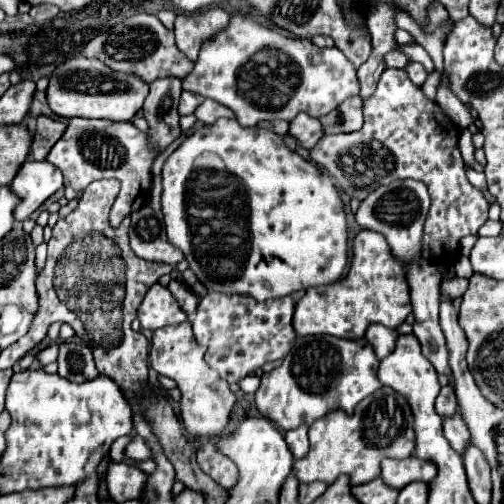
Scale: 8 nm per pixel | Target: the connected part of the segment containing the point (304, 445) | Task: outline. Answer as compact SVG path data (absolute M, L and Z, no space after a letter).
M304 427L292 429L292 431L288 431L288 433L284 435L284 439L286 439L286 443L288 443L288 447L290 447L290 451L292 451L292 455L294 455L296 461L302 459L302 457L306 457L306 453L308 453L308 449L310 449L308 429L304 429Z

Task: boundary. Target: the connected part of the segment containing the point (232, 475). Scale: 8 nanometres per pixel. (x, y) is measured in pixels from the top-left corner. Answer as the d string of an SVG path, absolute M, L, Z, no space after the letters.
M201 439L196 461L199 467L223 488L229 489L238 479L236 465L216 451L213 439Z

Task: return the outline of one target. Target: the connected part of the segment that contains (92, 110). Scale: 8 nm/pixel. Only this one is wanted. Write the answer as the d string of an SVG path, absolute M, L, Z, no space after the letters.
M68 59L54 69L46 89L46 99L50 109L58 117L88 117L88 119L110 119L110 121L130 121L148 95L148 85L138 77L114 73L96 59Z

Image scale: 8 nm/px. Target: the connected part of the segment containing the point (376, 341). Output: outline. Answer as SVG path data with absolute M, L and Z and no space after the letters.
M370 325L366 329L366 341L374 347L378 359L384 359L394 349L396 337L398 337L396 329L388 329L384 325Z

